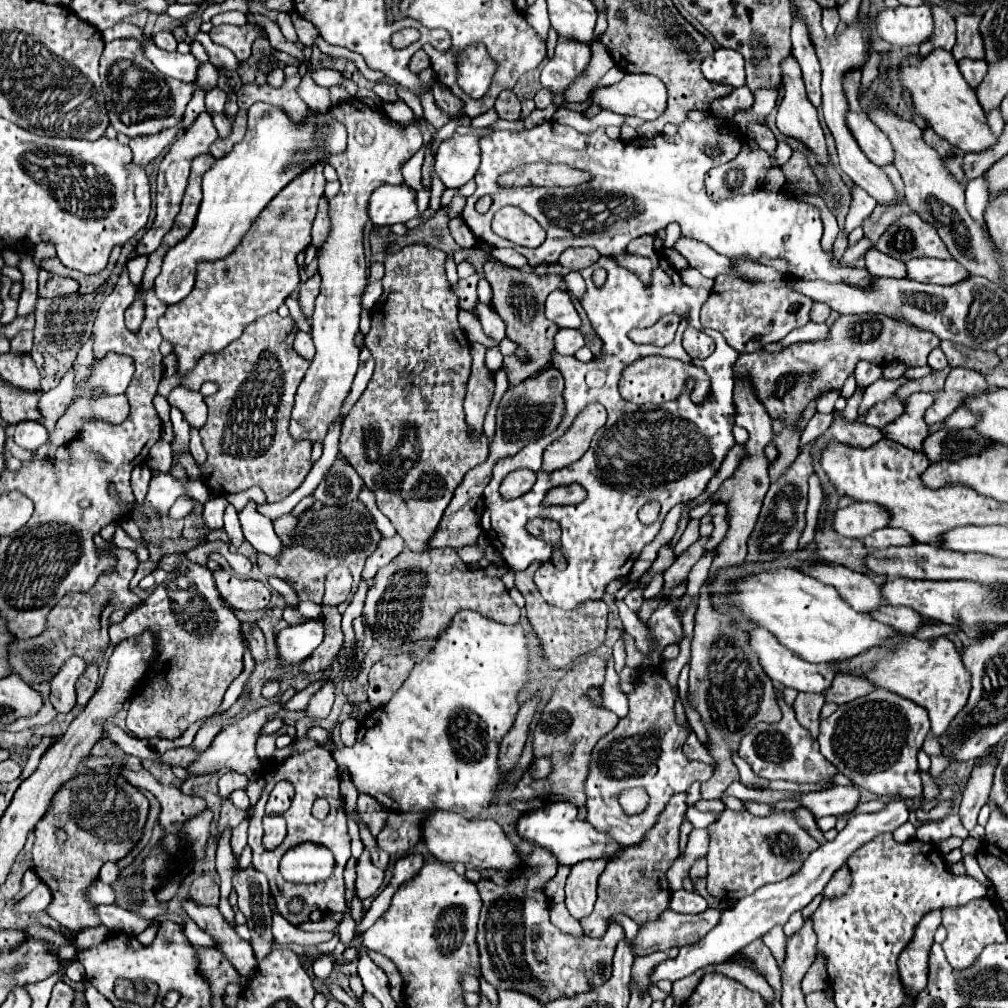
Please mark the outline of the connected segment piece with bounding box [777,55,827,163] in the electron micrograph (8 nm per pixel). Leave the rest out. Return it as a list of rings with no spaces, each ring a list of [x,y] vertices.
[[[789,55],[781,61],[781,81],[783,81],[785,95],[783,95],[783,101],[779,103],[779,109],[777,109],[779,131],[783,135],[789,135],[789,137],[795,137],[795,139],[803,141],[811,151],[815,151],[819,163],[827,163],[827,147],[825,147],[825,137],[823,137],[821,123],[817,119],[817,109],[807,99],[805,85],[803,85],[803,79],[801,79],[801,69],[797,67],[797,61],[793,59],[793,55]]]

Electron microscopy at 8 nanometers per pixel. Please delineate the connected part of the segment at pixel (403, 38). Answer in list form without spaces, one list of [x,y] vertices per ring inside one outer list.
[[[401,29],[399,31],[399,39],[395,39],[395,47],[407,47],[411,43],[415,43],[419,39],[419,31],[417,29]]]

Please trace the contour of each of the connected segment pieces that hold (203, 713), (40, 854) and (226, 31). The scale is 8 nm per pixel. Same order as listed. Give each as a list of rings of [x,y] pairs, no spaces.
[[[183,561],[183,565],[175,573],[169,573],[169,577],[153,591],[153,595],[143,601],[137,611],[125,615],[121,623],[109,625],[111,645],[117,645],[135,635],[143,635],[145,631],[155,635],[155,651],[153,659],[149,661],[147,675],[141,679],[129,701],[127,729],[139,739],[179,739],[191,723],[211,717],[221,707],[227,687],[243,671],[245,637],[241,633],[241,621],[221,599],[213,583],[213,573],[207,567]]]
[[[79,775],[69,785],[59,789],[57,807],[63,827],[69,833],[69,841],[65,845],[57,845],[55,837],[49,837],[49,813],[35,827],[37,839],[33,845],[33,869],[53,893],[53,901],[47,907],[47,913],[71,933],[77,933],[83,927],[101,925],[93,911],[95,905],[87,901],[85,891],[97,879],[105,861],[117,863],[135,847],[147,821],[149,801],[143,797],[143,793],[139,793],[139,789],[135,789],[125,779],[123,791],[113,791],[115,783],[117,781],[107,775],[103,775],[103,779],[85,779],[85,775]]]
[[[245,23],[241,27],[219,25],[219,27],[211,29],[209,37],[213,39],[213,43],[229,47],[239,61],[245,61],[249,57],[253,41],[257,41],[259,37],[267,37],[267,31],[259,25],[249,25],[249,23]]]

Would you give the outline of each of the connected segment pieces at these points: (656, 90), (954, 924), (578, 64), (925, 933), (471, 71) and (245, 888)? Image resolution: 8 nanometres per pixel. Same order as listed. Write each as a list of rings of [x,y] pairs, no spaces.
[[[627,73],[619,83],[591,91],[589,101],[605,111],[653,121],[665,113],[667,93],[665,85],[657,77]]]
[[[973,899],[965,907],[943,911],[943,927],[947,929],[947,939],[943,941],[943,951],[951,967],[963,971],[977,963],[981,951],[989,943],[997,943],[997,911],[989,899]]]
[[[561,37],[555,47],[555,55],[541,71],[541,85],[561,93],[585,69],[589,57],[591,49],[587,45]]]
[[[927,913],[917,925],[915,937],[899,957],[899,973],[909,993],[919,993],[927,985],[927,955],[933,935],[941,925],[941,913]]]
[[[473,45],[459,59],[457,83],[469,97],[479,99],[485,95],[493,73],[495,61],[487,55],[483,45]]]
[[[251,865],[247,869],[237,869],[233,875],[233,889],[239,895],[239,911],[247,919],[247,927],[251,931],[251,947],[255,951],[257,961],[265,959],[273,951],[273,933],[271,933],[271,917],[273,911],[269,907],[269,885],[267,877],[255,871]]]

